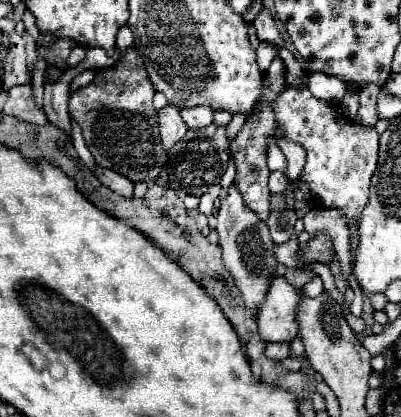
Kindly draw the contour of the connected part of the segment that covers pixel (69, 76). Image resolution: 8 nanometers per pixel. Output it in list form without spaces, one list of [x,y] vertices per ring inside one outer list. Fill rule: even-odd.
[[[81,63],[69,68],[57,81],[45,81],[45,115],[49,123],[63,129],[67,135],[71,133],[71,117],[69,117],[69,83],[83,71]]]

